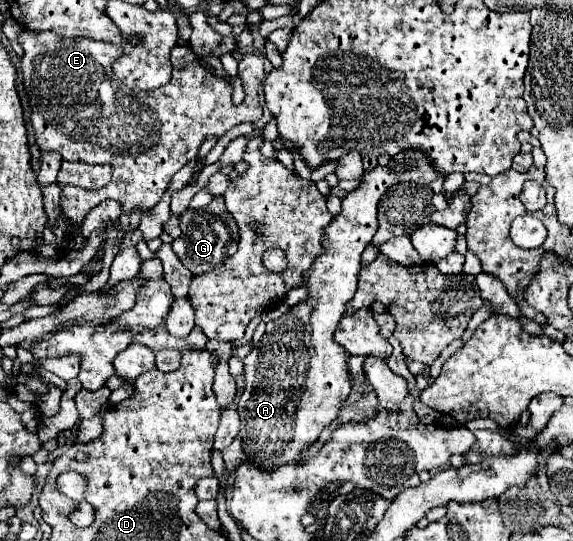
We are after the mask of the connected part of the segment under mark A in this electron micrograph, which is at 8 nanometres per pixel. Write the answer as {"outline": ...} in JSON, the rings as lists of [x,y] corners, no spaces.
{"outline":[[[405,150],[391,158],[389,166],[377,166],[369,172],[365,172],[363,182],[357,190],[349,192],[347,198],[343,198],[343,210],[335,218],[329,228],[325,228],[325,248],[327,252],[317,258],[317,262],[307,270],[307,290],[309,300],[301,302],[291,308],[291,312],[283,314],[281,318],[267,324],[267,330],[263,338],[253,346],[251,354],[243,358],[245,374],[247,374],[247,386],[239,400],[239,416],[241,416],[241,440],[245,452],[263,452],[267,454],[261,458],[261,466],[265,468],[277,468],[279,464],[285,464],[297,454],[301,454],[307,446],[315,444],[321,432],[339,416],[339,404],[347,398],[351,392],[351,378],[347,368],[347,352],[341,344],[333,340],[333,332],[339,324],[339,320],[345,314],[345,304],[353,298],[357,290],[359,270],[361,270],[361,254],[371,244],[371,238],[377,232],[377,202],[385,194],[385,190],[391,184],[399,184],[405,180],[417,182],[417,184],[431,184],[437,178],[437,170],[429,168],[429,160],[425,160],[425,154],[415,150]]]}

